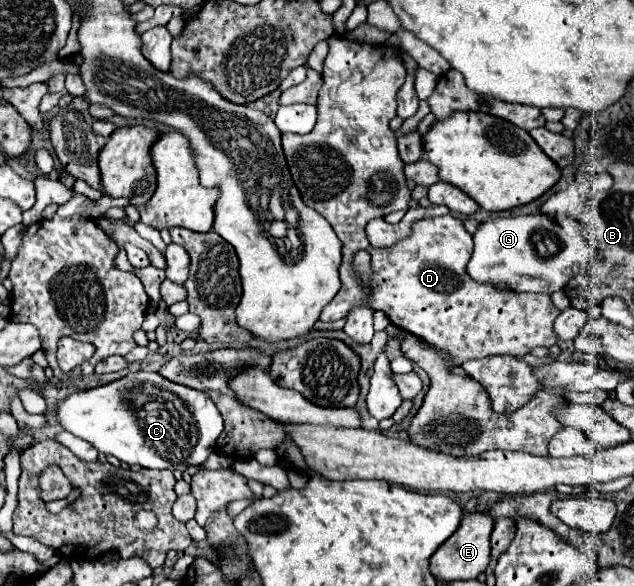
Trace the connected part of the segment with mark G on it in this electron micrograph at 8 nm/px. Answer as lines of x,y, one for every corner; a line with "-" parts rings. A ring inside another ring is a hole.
509,216
483,222
473,234
473,254
467,272
475,282
493,284
513,292
553,294
579,274
581,262
591,260
593,248
581,238
567,234
555,220
535,216

